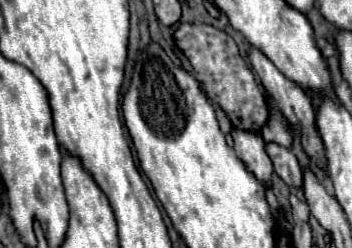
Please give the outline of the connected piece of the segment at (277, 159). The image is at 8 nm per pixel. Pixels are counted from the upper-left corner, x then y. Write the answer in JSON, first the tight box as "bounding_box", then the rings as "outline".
{"bounding_box":[267,144,303,188],"outline":[[[267,144],[267,154],[275,166],[275,174],[293,188],[303,186],[303,170],[297,162],[297,158],[291,154],[291,150],[281,148],[279,144]]]}

